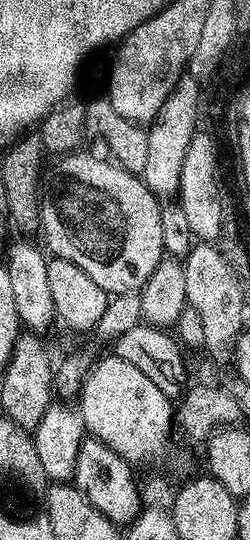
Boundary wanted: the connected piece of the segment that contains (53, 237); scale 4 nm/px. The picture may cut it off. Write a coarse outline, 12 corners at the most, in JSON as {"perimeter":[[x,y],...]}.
{"perimeter":[[85,150],[40,178],[52,256],[109,294],[159,260],[161,201]]}

